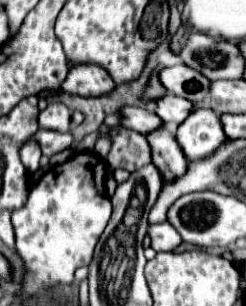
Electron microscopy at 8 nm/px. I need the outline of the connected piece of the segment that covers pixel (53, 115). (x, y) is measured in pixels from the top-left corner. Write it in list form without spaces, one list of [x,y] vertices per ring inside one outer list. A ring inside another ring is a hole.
[[[53,101],[47,105],[45,111],[39,113],[39,129],[51,131],[69,131],[71,127],[71,109],[61,101]]]

